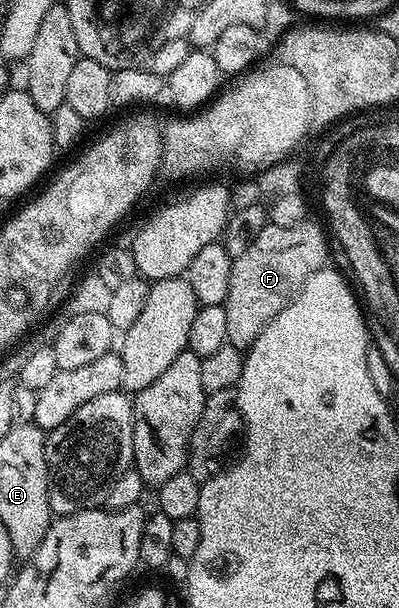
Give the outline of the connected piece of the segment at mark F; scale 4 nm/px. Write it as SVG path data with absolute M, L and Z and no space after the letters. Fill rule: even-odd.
M306 221L299 225L275 225L266 222L265 227L247 245L247 250L239 253L239 257L233 259L231 265L231 285L227 285L227 297L223 304L227 313L227 337L232 347L248 349L253 346L259 333L267 329L267 325L289 303L290 299L300 291L301 287L321 267L326 266L330 258L330 244L327 242L326 232L317 223Z

